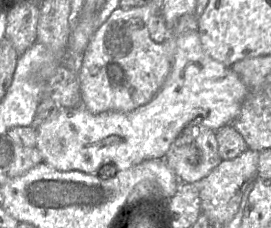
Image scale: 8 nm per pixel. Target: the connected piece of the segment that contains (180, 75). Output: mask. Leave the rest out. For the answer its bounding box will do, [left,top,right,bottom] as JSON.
[36,23,247,177]

